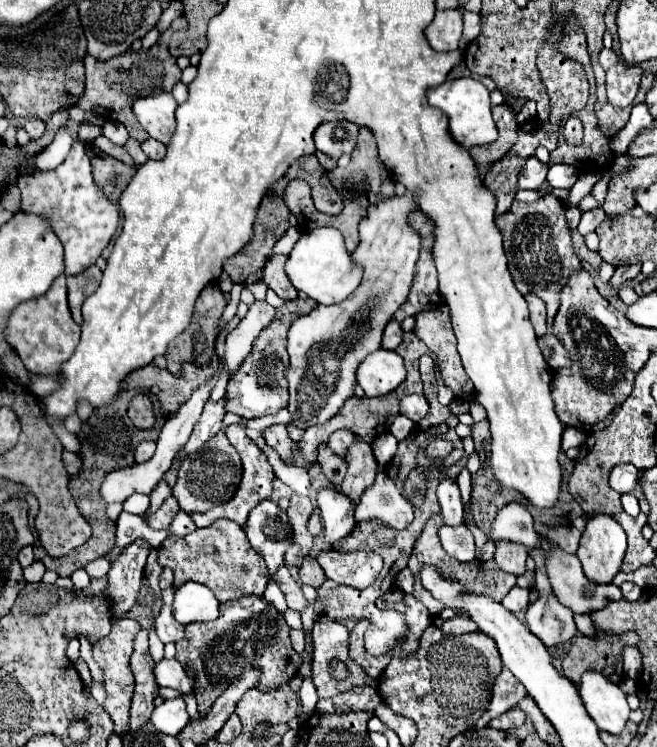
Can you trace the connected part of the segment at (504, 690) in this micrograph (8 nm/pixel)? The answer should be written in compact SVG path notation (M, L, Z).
M507 671L501 673L493 683L493 699L487 707L487 711L481 715L481 719L473 725L473 731L479 731L483 727L489 727L489 721L503 715L511 707L515 707L523 697L527 695L525 687Z

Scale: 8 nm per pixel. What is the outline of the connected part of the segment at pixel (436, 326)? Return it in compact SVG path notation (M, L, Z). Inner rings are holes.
M439 305L437 309L419 313L415 319L415 335L437 355L443 383L455 393L457 399L461 399L461 395L471 395L473 383L467 377L457 353L457 339L451 327L449 307Z

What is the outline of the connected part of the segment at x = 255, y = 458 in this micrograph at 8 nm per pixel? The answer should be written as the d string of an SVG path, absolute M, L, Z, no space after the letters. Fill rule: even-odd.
M229 425L229 427L225 429L225 435L227 435L227 439L231 439L231 445L237 449L237 453L239 453L239 457L241 457L243 469L241 485L239 485L237 493L233 495L233 499L231 499L229 503L219 505L219 507L213 507L213 509L207 511L207 513L189 513L197 527L207 527L207 525L211 525L213 521L217 521L217 519L221 519L221 517L231 519L231 521L235 521L235 523L239 523L239 525L243 527L243 523L247 521L249 511L251 511L259 501L269 499L269 497L271 497L271 491L273 491L273 479L275 479L275 475L273 475L273 469L269 467L267 457L263 455L263 451L261 451L261 449L245 435L245 431L243 431L241 427L237 427L237 425Z

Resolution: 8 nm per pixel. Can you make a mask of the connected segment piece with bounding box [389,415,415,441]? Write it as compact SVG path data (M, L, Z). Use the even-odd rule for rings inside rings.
M397 415L395 421L391 423L391 429L389 429L389 431L401 441L401 439L405 439L405 437L409 435L409 431L413 429L413 425L415 425L415 423L413 423L411 419L407 419L405 415Z

